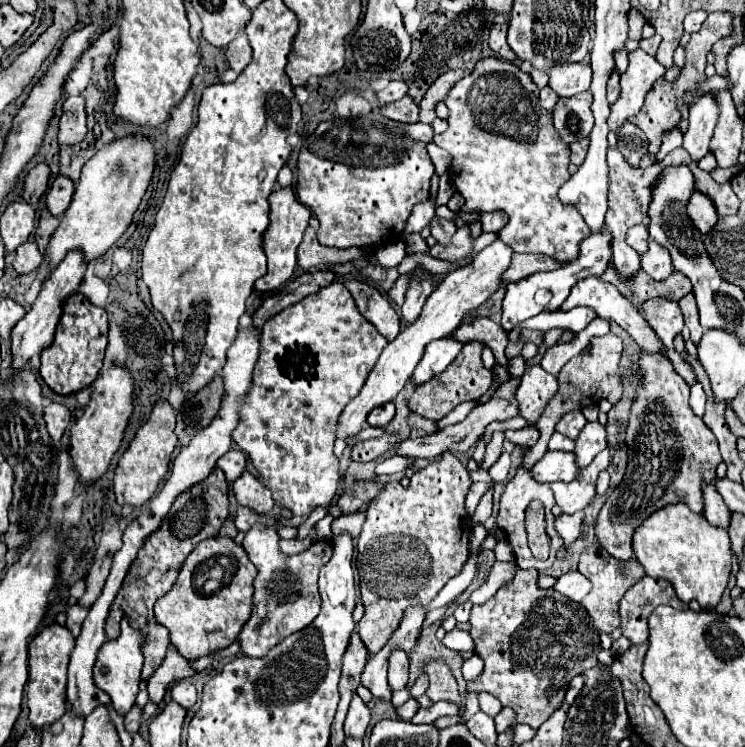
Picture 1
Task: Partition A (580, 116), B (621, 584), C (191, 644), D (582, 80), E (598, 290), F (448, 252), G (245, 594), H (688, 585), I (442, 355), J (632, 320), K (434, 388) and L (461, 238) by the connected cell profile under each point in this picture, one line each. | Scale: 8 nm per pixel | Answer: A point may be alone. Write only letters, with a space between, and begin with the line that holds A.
A
B
C G
D
E J
F L
H
I
K

